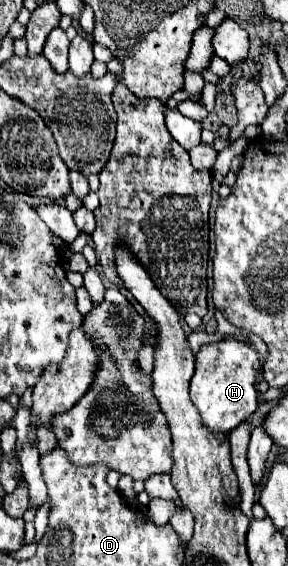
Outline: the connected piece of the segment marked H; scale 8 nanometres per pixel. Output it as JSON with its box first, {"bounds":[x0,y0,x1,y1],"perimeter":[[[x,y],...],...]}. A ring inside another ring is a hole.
{"bounds":[191,338,261,434],"perimeter":[[[225,338],[221,342],[203,344],[195,356],[195,374],[191,378],[191,400],[195,402],[203,422],[213,432],[229,434],[257,410],[255,384],[261,374],[257,350],[247,342]]]}

